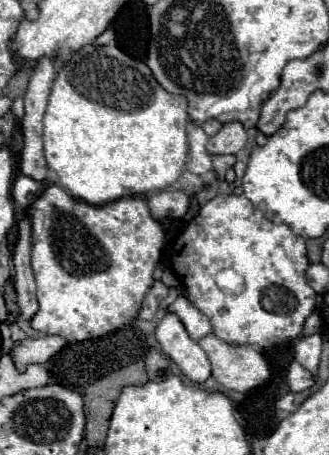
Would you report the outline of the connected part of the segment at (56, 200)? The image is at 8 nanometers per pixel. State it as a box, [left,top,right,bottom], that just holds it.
[29,184,163,342]

